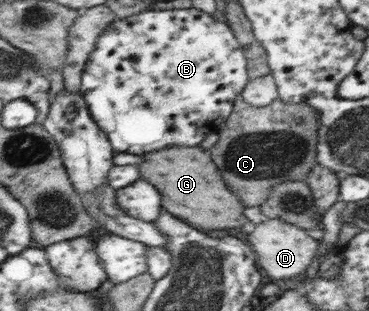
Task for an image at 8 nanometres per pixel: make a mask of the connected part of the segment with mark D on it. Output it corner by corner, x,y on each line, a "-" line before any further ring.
279,219
261,220
252,225
247,240
258,252
258,262
265,273
273,280
285,279
290,283
305,277
307,269
319,251
318,237
302,227

